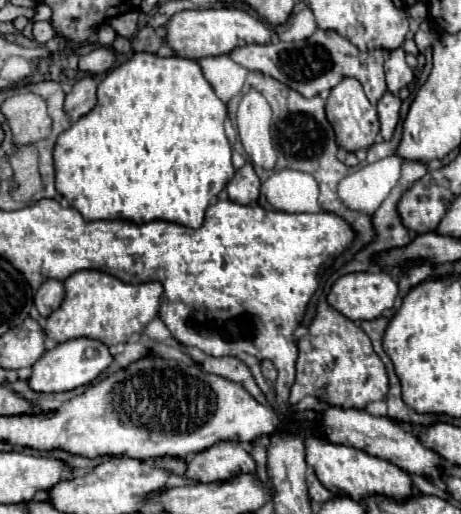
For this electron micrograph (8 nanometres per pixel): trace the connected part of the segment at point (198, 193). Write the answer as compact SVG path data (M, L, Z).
M134 54L100 82L96 106L58 136L54 148L56 190L86 220L166 220L200 228L210 200L234 176L224 118L226 104L214 94L196 62L180 56L160 58L156 54Z

